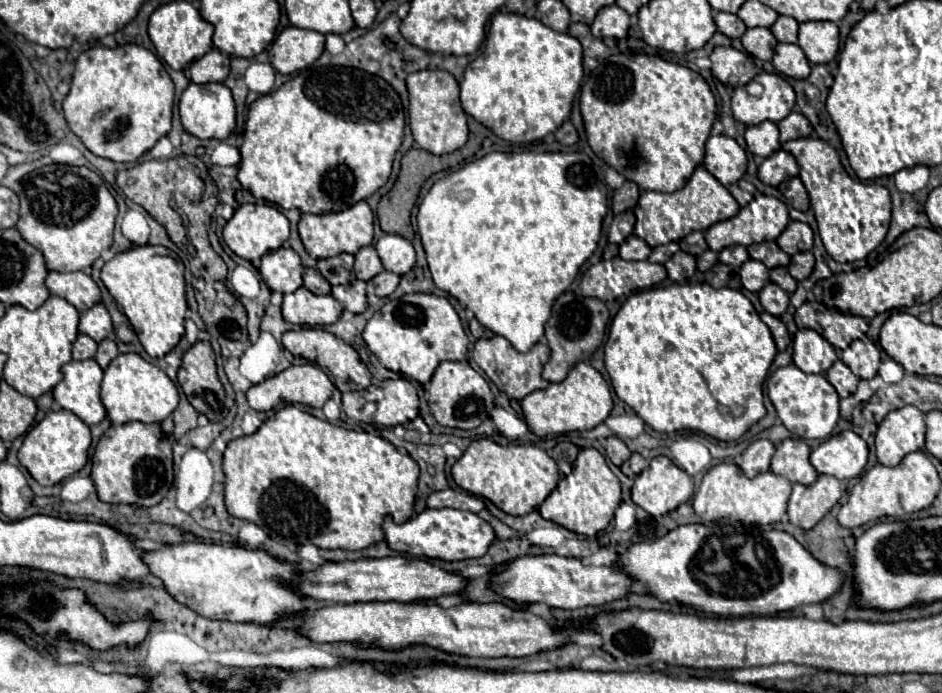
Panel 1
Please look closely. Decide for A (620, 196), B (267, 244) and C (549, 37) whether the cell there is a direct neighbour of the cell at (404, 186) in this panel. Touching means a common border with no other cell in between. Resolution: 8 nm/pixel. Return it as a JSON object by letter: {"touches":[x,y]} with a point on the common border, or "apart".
{"A":"apart","B":"apart","C":{"touches":[479,122]}}

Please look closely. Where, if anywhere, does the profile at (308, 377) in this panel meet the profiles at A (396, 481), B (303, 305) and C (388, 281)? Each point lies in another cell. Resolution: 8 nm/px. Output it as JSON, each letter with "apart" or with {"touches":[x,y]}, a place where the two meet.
{"A":{"touches":[289,403]},"B":"apart","C":"apart"}

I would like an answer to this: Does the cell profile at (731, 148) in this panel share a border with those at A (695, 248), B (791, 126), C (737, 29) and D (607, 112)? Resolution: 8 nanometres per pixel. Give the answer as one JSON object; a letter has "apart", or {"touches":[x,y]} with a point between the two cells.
{"A":"apart","B":"apart","C":"apart","D":{"touches":[704,149]}}

